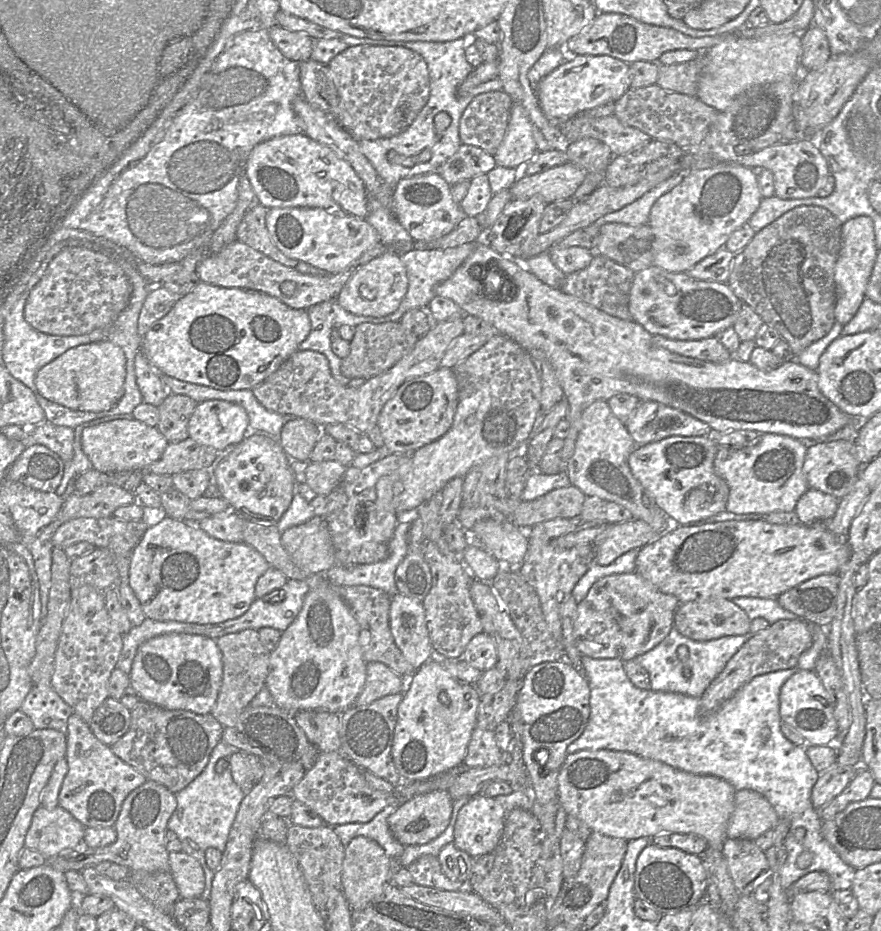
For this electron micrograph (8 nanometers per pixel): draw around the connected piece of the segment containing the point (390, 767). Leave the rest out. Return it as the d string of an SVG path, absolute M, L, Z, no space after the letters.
M400 692L384 696L366 705L354 703L341 713L341 753L361 769L372 772L394 786L400 785L402 782L401 775L392 758L392 744L398 706L403 697L404 693Z

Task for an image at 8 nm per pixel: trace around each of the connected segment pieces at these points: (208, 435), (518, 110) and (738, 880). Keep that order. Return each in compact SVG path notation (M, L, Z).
M223 400L199 402L188 422L189 438L217 451L237 445L249 431L245 409Z
M513 103L505 136L493 156L496 164L507 168L522 168L537 152L530 119L520 104Z
M726 838L722 854L729 875L739 893L770 869L765 852L753 840Z

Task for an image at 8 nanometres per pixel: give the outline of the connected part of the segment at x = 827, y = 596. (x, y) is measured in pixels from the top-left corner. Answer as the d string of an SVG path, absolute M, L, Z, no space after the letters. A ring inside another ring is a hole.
M838 574L817 576L780 594L777 602L799 619L826 628L836 614L839 581Z

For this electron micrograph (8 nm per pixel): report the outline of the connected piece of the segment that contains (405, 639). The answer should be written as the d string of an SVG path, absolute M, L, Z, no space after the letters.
M396 593L391 598L389 623L395 644L415 670L433 658L422 601Z

